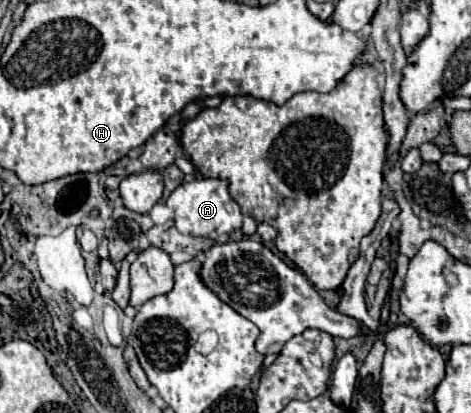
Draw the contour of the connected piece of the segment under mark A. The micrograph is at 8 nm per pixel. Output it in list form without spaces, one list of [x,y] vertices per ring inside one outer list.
[[[194,180],[194,182],[182,182],[168,198],[168,206],[174,208],[174,224],[178,232],[190,234],[190,236],[202,236],[218,240],[220,236],[226,236],[240,228],[242,224],[242,212],[236,200],[228,192],[226,180]]]

